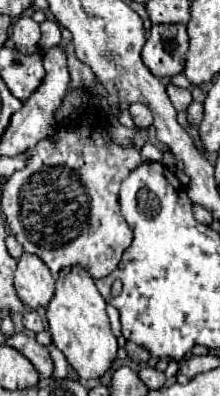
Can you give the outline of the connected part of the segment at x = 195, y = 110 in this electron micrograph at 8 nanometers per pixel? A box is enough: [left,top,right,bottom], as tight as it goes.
[186,102,204,128]

